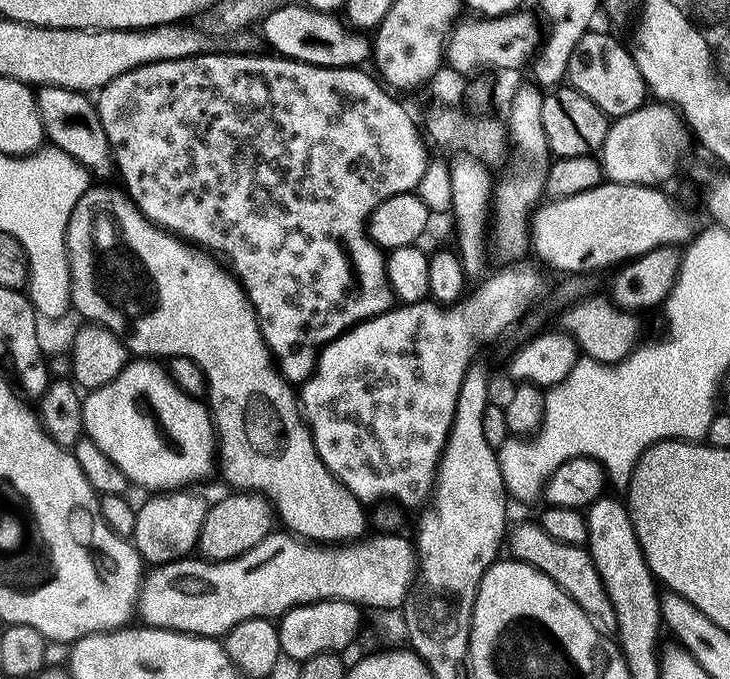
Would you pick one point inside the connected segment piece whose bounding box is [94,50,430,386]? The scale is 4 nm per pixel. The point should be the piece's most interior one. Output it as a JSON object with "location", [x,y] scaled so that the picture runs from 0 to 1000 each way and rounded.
{"location":[374,244]}

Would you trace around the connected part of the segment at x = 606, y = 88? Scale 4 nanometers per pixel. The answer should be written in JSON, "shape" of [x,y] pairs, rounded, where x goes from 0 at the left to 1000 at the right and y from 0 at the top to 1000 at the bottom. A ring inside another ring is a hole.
{"shape":[[[807,44],[786,71],[779,88],[777,122],[814,150],[834,174],[856,171],[881,159],[890,137],[862,66],[848,65],[833,47],[816,46]]]}

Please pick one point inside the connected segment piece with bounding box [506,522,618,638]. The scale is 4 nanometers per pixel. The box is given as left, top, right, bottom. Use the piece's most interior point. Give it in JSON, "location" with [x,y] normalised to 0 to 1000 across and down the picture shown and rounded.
{"location":[781,834]}

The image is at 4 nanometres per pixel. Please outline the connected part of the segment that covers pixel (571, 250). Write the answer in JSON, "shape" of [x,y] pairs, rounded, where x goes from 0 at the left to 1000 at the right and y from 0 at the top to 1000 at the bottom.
{"shape":[[[826,268],[800,284],[741,299],[726,320],[727,370],[736,371],[753,393],[763,395],[767,401],[778,401],[773,404],[800,404],[795,401],[816,401],[821,395],[837,396],[840,392],[853,390],[890,368],[905,365],[908,359],[941,361],[951,348],[948,318],[940,308],[930,306],[912,284],[904,281],[910,280],[886,271]]]}

